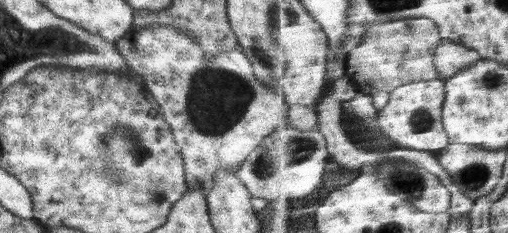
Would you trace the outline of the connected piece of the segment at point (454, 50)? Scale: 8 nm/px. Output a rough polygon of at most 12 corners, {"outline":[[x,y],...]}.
{"outline":[[442,39],[434,64],[450,81],[480,62],[476,49]]}

